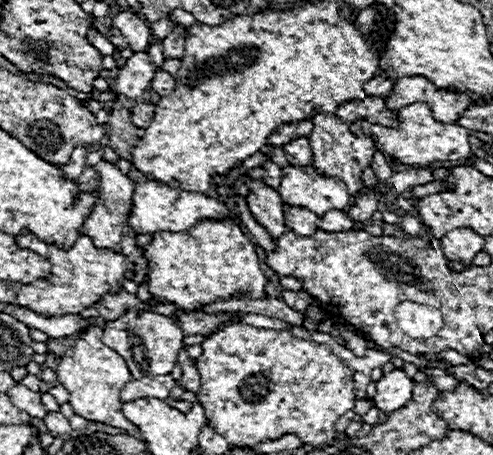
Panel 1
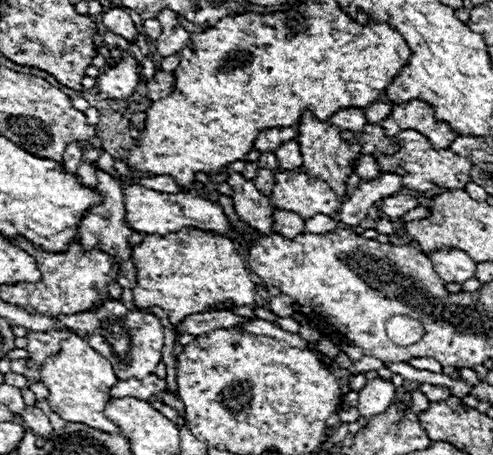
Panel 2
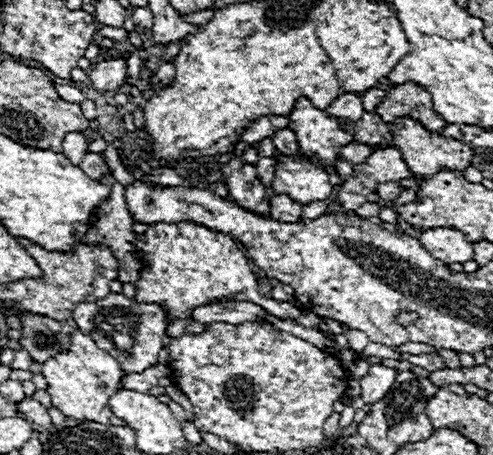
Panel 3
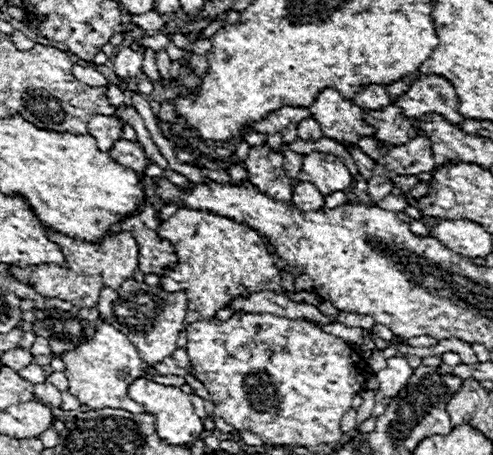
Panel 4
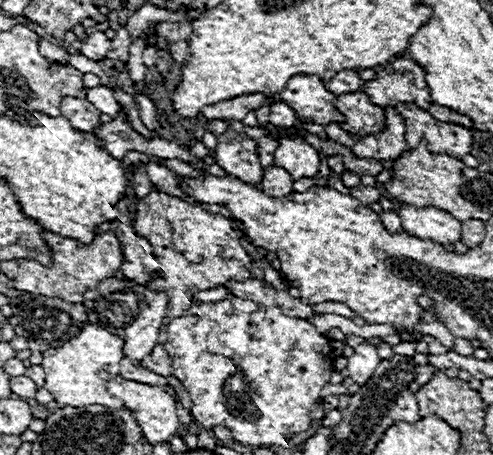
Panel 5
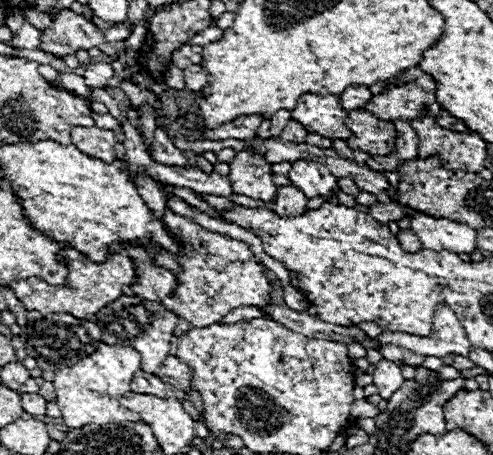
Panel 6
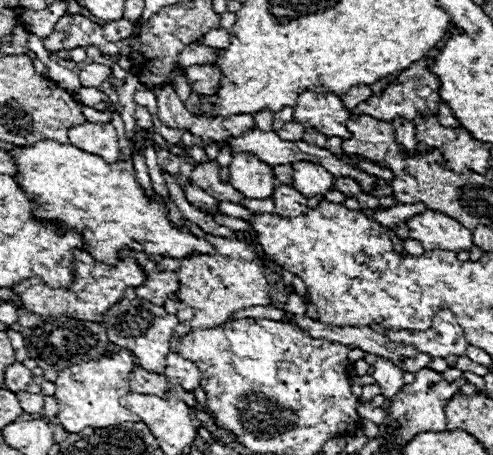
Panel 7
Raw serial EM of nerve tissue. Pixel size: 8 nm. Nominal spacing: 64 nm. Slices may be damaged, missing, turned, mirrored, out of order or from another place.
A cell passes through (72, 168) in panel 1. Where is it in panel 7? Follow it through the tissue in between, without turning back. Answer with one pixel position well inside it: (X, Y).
(101, 140)

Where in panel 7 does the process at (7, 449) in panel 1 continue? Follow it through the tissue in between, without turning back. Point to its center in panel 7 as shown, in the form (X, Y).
(34, 439)

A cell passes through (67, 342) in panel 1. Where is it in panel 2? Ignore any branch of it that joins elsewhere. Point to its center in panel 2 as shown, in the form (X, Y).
(41, 346)

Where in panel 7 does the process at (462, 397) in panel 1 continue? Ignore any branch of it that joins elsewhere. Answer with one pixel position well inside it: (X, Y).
(483, 418)

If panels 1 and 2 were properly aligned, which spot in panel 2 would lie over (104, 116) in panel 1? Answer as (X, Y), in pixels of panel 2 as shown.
(96, 115)

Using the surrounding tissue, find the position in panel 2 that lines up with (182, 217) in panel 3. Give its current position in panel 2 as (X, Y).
(183, 226)

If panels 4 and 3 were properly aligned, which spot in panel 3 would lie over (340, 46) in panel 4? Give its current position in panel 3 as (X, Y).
(313, 54)

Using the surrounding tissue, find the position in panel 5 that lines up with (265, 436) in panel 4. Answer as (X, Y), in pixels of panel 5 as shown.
(243, 435)

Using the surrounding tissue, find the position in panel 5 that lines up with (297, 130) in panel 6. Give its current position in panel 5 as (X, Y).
(286, 110)

